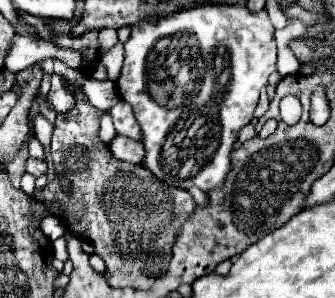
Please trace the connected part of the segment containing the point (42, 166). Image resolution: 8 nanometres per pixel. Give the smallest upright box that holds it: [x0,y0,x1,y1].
[27,158,47,178]

